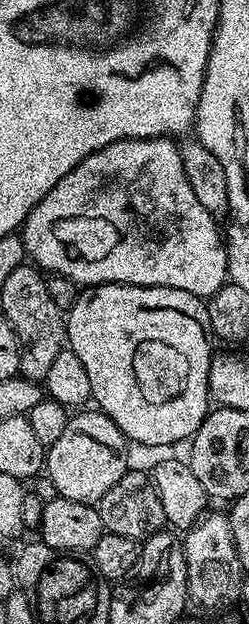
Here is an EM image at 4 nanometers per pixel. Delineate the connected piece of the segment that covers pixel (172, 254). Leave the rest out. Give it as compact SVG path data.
M172 137L168 138L128 138L119 140L115 144L107 144L91 156L87 156L35 208L25 217L25 221L19 230L19 237L22 245L25 246L25 253L30 263L36 264L42 271L59 278L70 278L76 282L78 287L88 288L90 286L106 286L108 282L114 282L120 286L162 286L163 288L175 288L183 292L191 292L196 298L208 300L213 297L219 288L226 285L229 276L229 251L223 241L223 234L217 231L218 219L199 204L195 197L195 188L187 180L185 165L181 159L181 146Z

